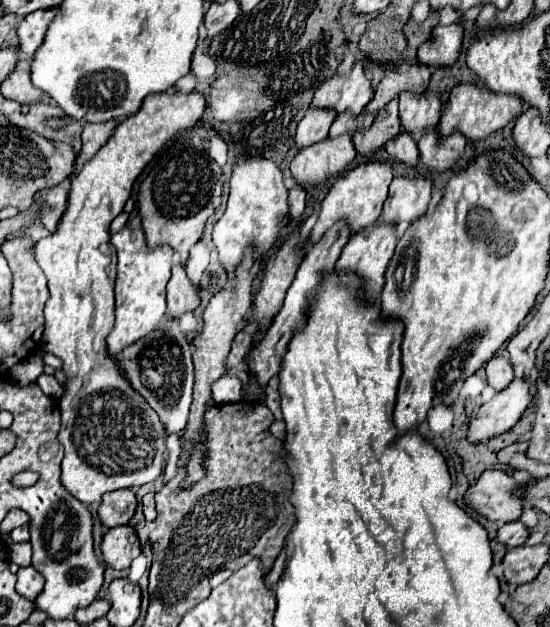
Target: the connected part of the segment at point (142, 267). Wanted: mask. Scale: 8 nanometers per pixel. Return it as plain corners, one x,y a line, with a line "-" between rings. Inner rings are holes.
125,226
111,236
111,244
117,250
117,280
115,280
115,326
107,336
109,354
119,354
127,346
135,344
149,332
153,332
159,320
165,316
165,286
171,278
173,250
169,246
149,250
141,228

